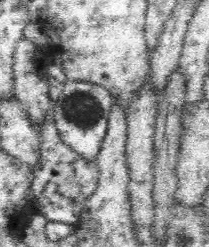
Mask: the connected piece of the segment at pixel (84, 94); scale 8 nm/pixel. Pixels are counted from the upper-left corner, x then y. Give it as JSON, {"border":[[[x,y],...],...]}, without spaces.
{"border":[[[67,80],[52,110],[62,142],[80,157],[90,161],[96,160],[106,137],[112,102],[113,96],[102,86],[90,82]]]}

